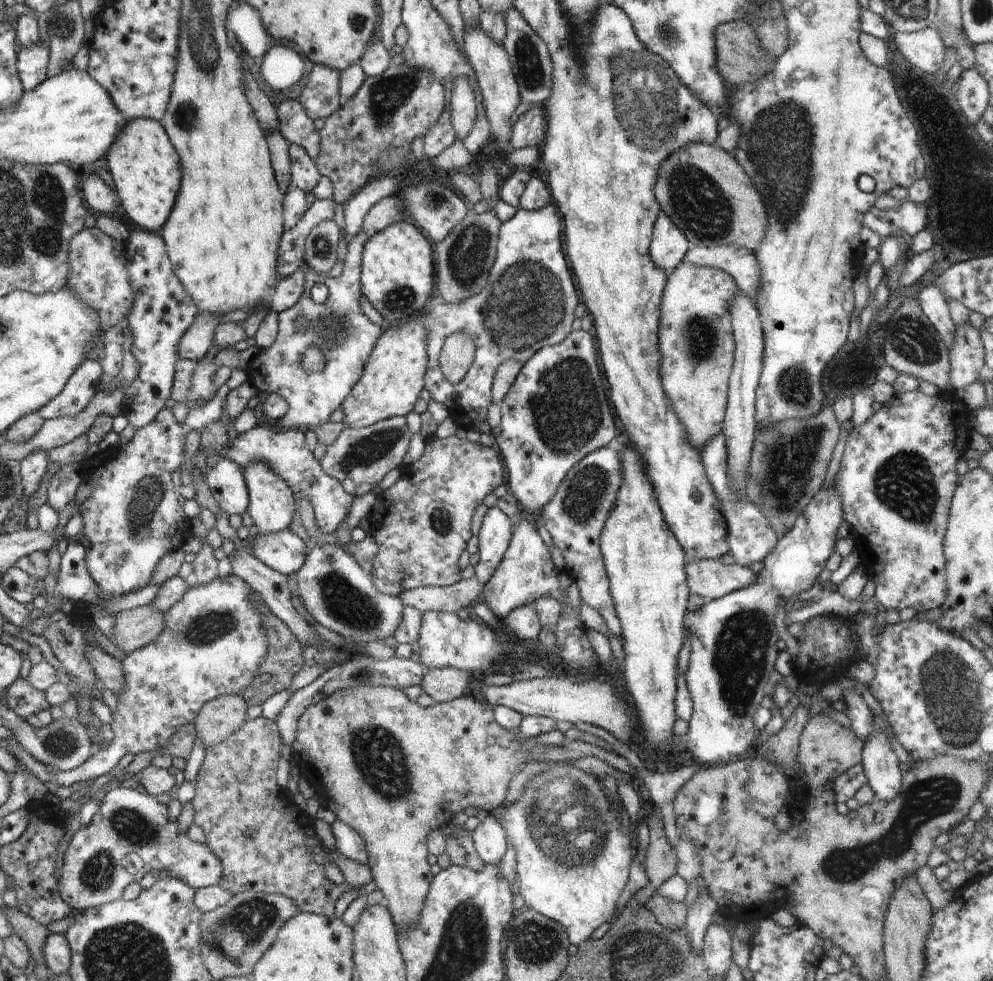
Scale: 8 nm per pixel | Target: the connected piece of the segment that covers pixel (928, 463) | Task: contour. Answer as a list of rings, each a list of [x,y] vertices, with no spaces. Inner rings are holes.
[[[917,389],[913,392],[896,393],[888,402],[882,404],[882,408],[878,412],[874,412],[864,424],[854,425],[848,436],[844,455],[842,456],[842,460],[840,460],[840,468],[834,480],[834,488],[836,488],[836,494],[840,496],[842,518],[852,527],[853,537],[857,541],[855,549],[861,555],[861,565],[864,567],[867,580],[871,580],[876,584],[875,598],[884,612],[896,610],[900,613],[905,608],[912,608],[916,613],[926,612],[932,608],[943,606],[946,600],[948,589],[945,573],[946,559],[943,553],[943,546],[945,530],[947,529],[950,516],[951,500],[953,499],[960,477],[956,474],[956,464],[963,458],[965,451],[970,447],[969,431],[972,429],[972,426],[969,424],[969,414],[970,409],[960,399],[948,397],[945,393],[930,397],[922,394]]]

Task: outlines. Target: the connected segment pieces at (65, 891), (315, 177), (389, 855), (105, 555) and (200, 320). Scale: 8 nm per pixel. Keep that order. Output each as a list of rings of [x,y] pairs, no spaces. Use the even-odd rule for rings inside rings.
[[[118,787],[113,793],[105,796],[105,799],[101,802],[98,814],[92,819],[92,821],[87,826],[80,827],[80,830],[74,834],[72,842],[68,844],[68,849],[66,850],[66,856],[64,856],[64,866],[60,870],[60,879],[57,882],[59,885],[59,896],[61,900],[64,900],[68,907],[72,911],[84,911],[93,907],[101,906],[105,903],[110,903],[121,899],[124,890],[133,883],[138,883],[140,880],[146,876],[148,873],[162,872],[166,870],[170,877],[174,877],[177,880],[187,883],[192,889],[199,890],[200,888],[207,888],[213,885],[219,885],[220,878],[223,874],[222,864],[216,859],[216,856],[212,855],[208,845],[200,844],[190,840],[189,836],[184,834],[178,834],[178,823],[170,822],[168,806],[164,806],[157,802],[154,797],[142,794],[142,792],[137,792],[136,789],[131,788],[121,788]]]
[[[290,143],[291,178],[293,186],[302,193],[313,192],[322,179],[316,164],[308,156],[306,150],[298,144]]]
[[[362,686],[359,688],[350,688],[345,690],[335,691],[331,696],[321,699],[318,704],[312,704],[300,716],[298,720],[297,736],[294,745],[291,747],[294,764],[297,765],[299,775],[304,775],[309,779],[310,785],[316,790],[316,797],[319,799],[321,808],[331,810],[336,815],[336,820],[344,822],[349,828],[352,828],[364,842],[368,854],[368,866],[370,868],[373,882],[377,889],[382,892],[382,895],[387,901],[387,910],[393,919],[395,929],[408,929],[417,924],[420,919],[424,902],[426,901],[430,884],[433,880],[431,866],[428,864],[427,857],[427,839],[428,834],[435,829],[440,829],[443,826],[448,826],[451,823],[451,818],[458,812],[464,812],[468,807],[478,809],[478,816],[483,817],[491,814],[498,806],[504,805],[506,796],[508,796],[508,782],[522,770],[524,762],[544,762],[552,761],[557,763],[560,761],[580,760],[587,757],[595,757],[609,765],[613,765],[614,769],[627,773],[631,776],[636,776],[636,770],[632,764],[618,756],[616,753],[611,753],[602,748],[583,743],[581,741],[573,741],[570,744],[546,745],[537,742],[534,738],[524,738],[520,736],[520,732],[512,732],[512,730],[503,728],[494,720],[493,707],[485,701],[478,702],[478,697],[469,693],[465,696],[450,700],[444,703],[437,703],[434,706],[423,708],[416,701],[409,700],[407,695],[399,689],[391,687],[374,687]]]
[[[162,409],[150,424],[136,430],[128,445],[118,448],[118,454],[89,474],[93,483],[90,496],[79,506],[85,528],[78,537],[81,543],[86,544],[87,569],[101,591],[117,596],[145,588],[162,556],[170,550],[182,548],[192,536],[190,519],[178,503],[178,491],[170,477],[184,462],[182,452],[189,430],[186,425],[177,423],[172,409]]]
[[[199,312],[196,320],[188,331],[182,336],[178,344],[178,356],[180,359],[190,359],[194,362],[202,361],[213,343],[214,330],[219,326],[218,314],[206,314]]]

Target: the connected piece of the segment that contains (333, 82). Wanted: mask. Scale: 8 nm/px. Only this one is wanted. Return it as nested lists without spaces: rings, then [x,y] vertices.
[[[314,64],[297,101],[312,120],[331,116],[340,106],[340,71]]]

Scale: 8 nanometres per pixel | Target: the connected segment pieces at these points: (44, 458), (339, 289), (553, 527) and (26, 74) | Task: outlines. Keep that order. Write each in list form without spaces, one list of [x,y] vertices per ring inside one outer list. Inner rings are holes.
[[[43,450],[29,454],[24,460],[19,462],[23,484],[23,494],[19,503],[24,507],[26,507],[28,498],[32,497],[41,485],[42,477],[47,472],[48,462],[48,453]]]
[[[361,231],[352,236],[347,237],[348,253],[344,262],[344,271],[338,278],[332,278],[329,275],[316,274],[312,272],[310,268],[305,266],[304,275],[306,278],[304,292],[300,301],[294,304],[291,308],[278,313],[278,333],[277,338],[270,348],[266,350],[256,349],[251,353],[249,359],[246,362],[246,372],[248,380],[256,390],[259,392],[267,392],[269,395],[280,396],[286,399],[289,404],[288,412],[278,420],[280,428],[300,428],[302,430],[308,428],[314,430],[317,426],[326,424],[330,421],[330,415],[334,410],[338,410],[345,398],[348,398],[348,394],[352,391],[352,388],[358,383],[358,380],[362,377],[365,365],[368,358],[372,353],[372,348],[378,340],[378,336],[382,335],[384,327],[374,324],[369,320],[362,311],[360,305],[360,298],[362,298],[361,292],[361,265],[362,265],[362,250],[364,250],[364,242],[367,242],[369,237]],[[322,283],[328,287],[330,294],[328,294],[328,300],[324,304],[314,304],[311,298],[311,289],[315,284]],[[297,314],[304,314],[308,320],[310,320],[310,330],[306,332],[298,332],[293,325],[293,318]],[[308,344],[318,346],[322,352],[324,352],[324,368],[320,372],[314,372],[314,374],[308,374],[302,370],[300,366],[300,356]]]
[[[609,447],[600,448],[580,460],[559,485],[549,504],[544,508],[546,529],[564,556],[566,564],[561,572],[576,584],[583,604],[596,610],[616,638],[622,638],[622,626],[610,594],[609,580],[601,554],[601,534],[622,484],[620,456]]]
[[[39,41],[30,48],[19,48],[16,64],[22,88],[26,92],[38,88],[48,79],[49,47]]]

